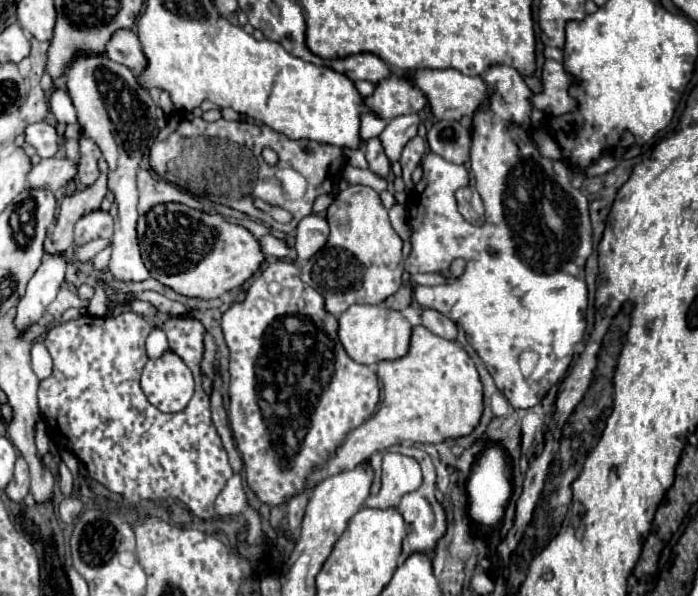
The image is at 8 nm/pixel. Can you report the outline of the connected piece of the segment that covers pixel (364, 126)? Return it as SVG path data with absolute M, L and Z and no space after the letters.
M363 114L361 116L361 138L367 142L373 136L379 136L385 130L387 122L383 122L383 118L375 118L375 114Z

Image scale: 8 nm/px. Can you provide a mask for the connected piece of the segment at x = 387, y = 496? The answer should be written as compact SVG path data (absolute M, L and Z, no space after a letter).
M387 452L383 456L383 482L377 496L369 496L365 506L369 508L395 508L403 494L415 492L423 484L419 462L411 456Z

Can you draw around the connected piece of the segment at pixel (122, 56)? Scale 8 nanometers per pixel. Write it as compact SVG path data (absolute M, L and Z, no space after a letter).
M117 30L111 36L111 42L107 42L105 54L111 60L131 68L133 74L139 74L145 68L145 56L141 50L141 42L131 30Z

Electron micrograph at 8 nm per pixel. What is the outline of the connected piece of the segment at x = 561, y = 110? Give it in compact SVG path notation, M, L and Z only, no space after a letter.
M547 60L543 64L543 74L541 74L543 90L531 94L533 108L545 112L547 116L559 116L575 110L577 102L567 94L569 84L571 84L571 76L565 74L563 64L555 60Z

